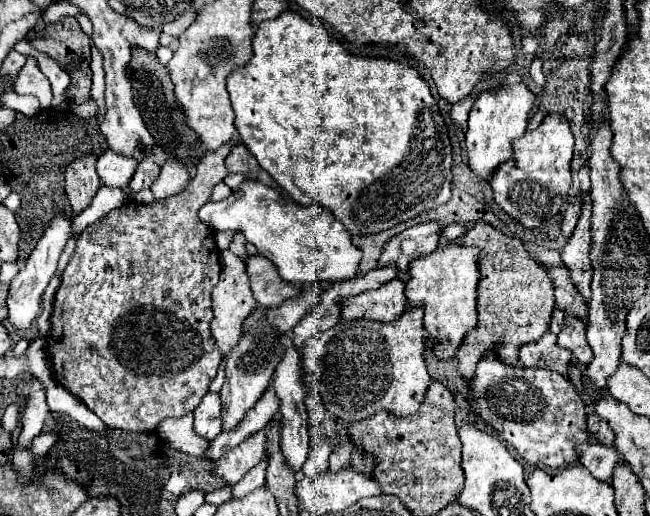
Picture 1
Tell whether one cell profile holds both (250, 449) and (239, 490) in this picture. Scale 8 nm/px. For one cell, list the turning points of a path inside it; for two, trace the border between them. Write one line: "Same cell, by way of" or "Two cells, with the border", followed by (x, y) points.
Two cells, with the border (232, 485), (240, 482), (241, 478), (253, 466), (256, 466), (266, 453)

